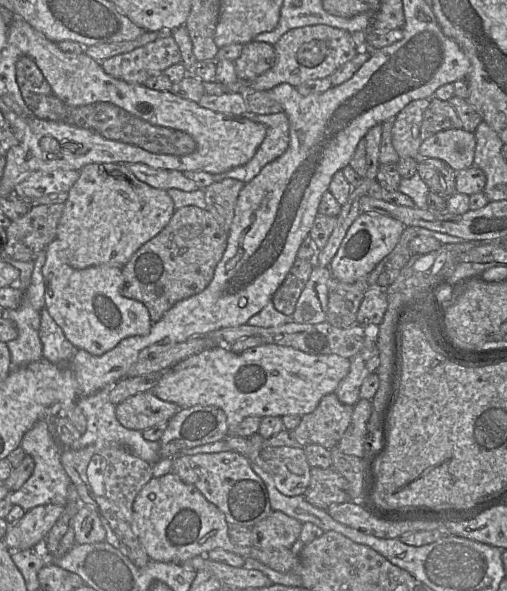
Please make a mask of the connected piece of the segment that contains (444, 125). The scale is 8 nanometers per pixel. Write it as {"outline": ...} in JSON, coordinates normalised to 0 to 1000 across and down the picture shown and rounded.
{"outline":[[[860,164],[850,166],[848,176],[834,193],[828,217],[830,239],[862,223],[907,217],[911,217],[911,205],[886,171],[874,171]]]}

